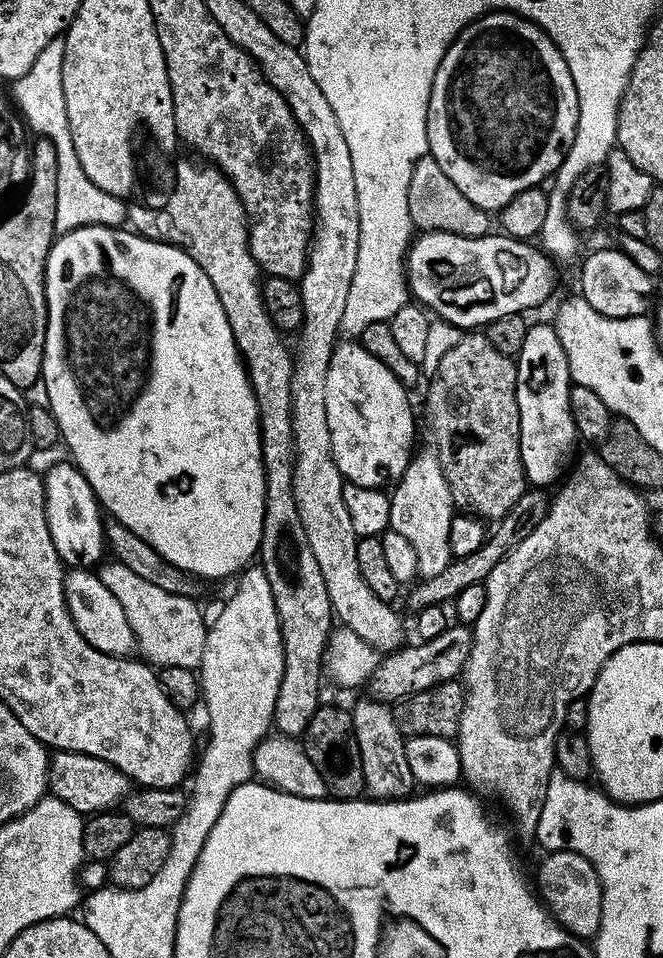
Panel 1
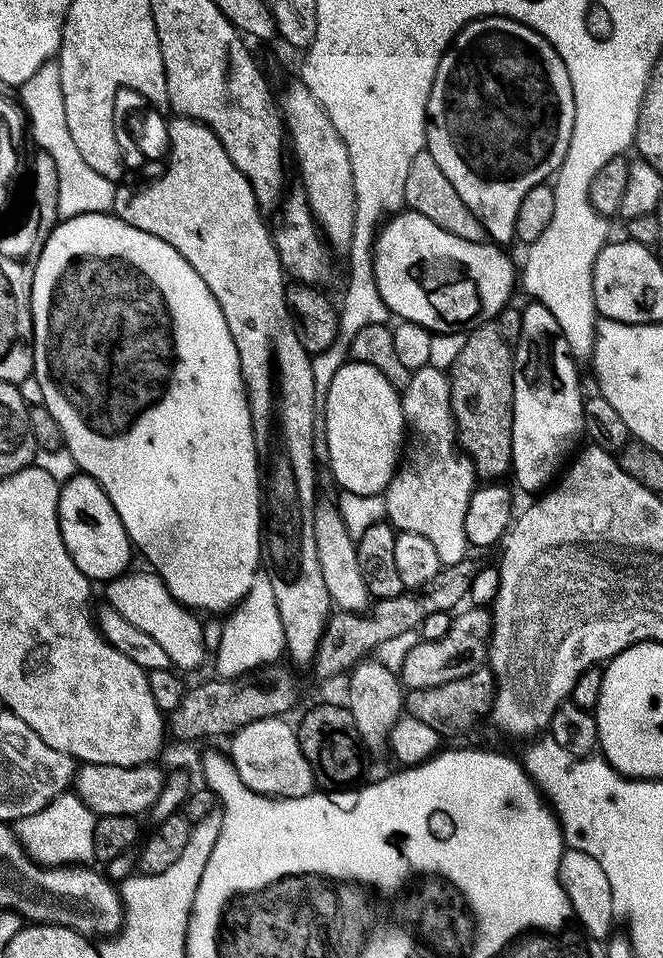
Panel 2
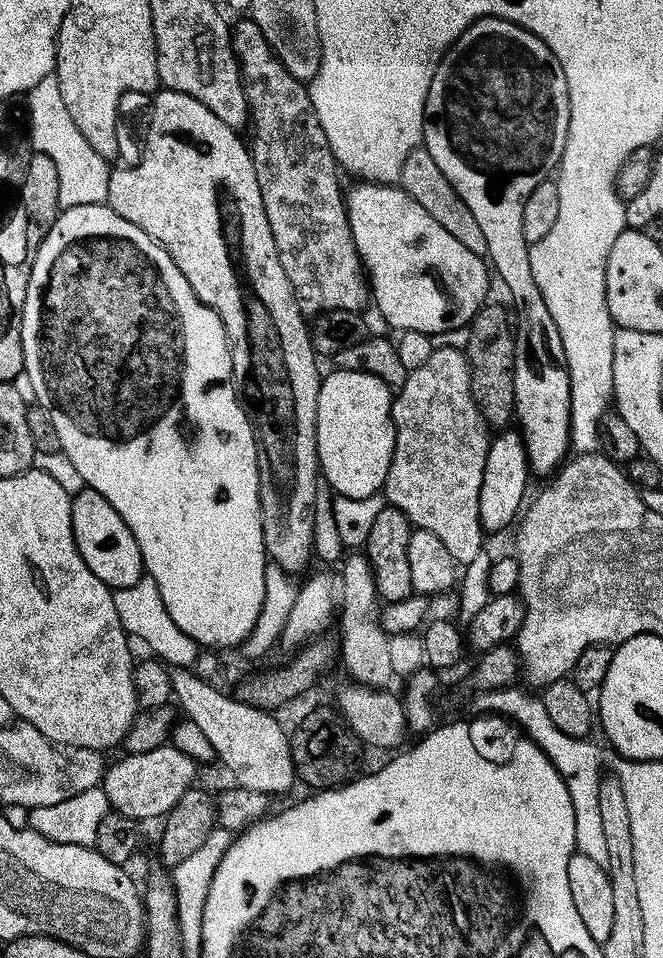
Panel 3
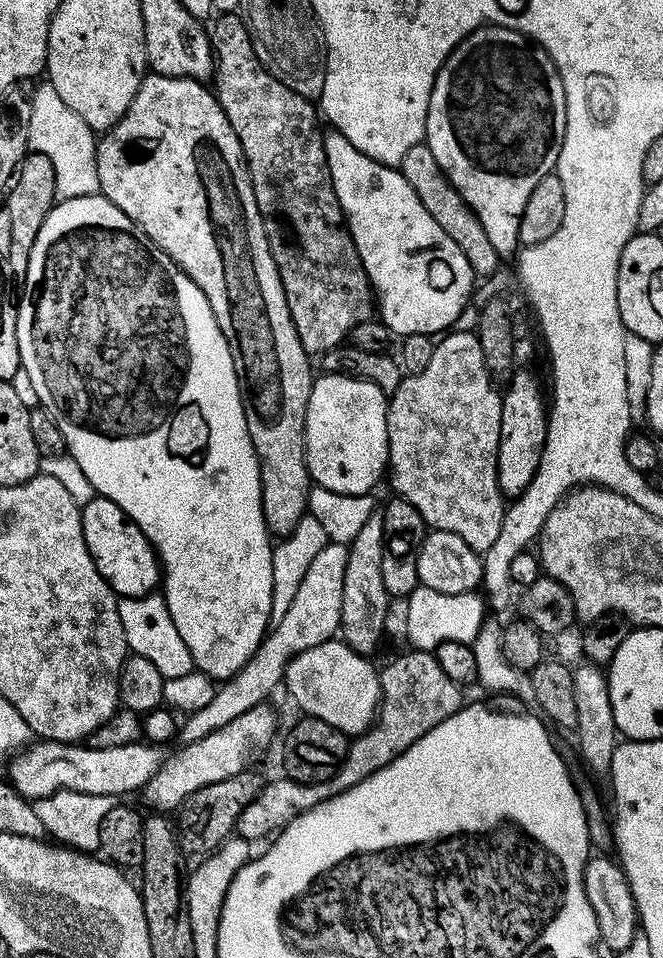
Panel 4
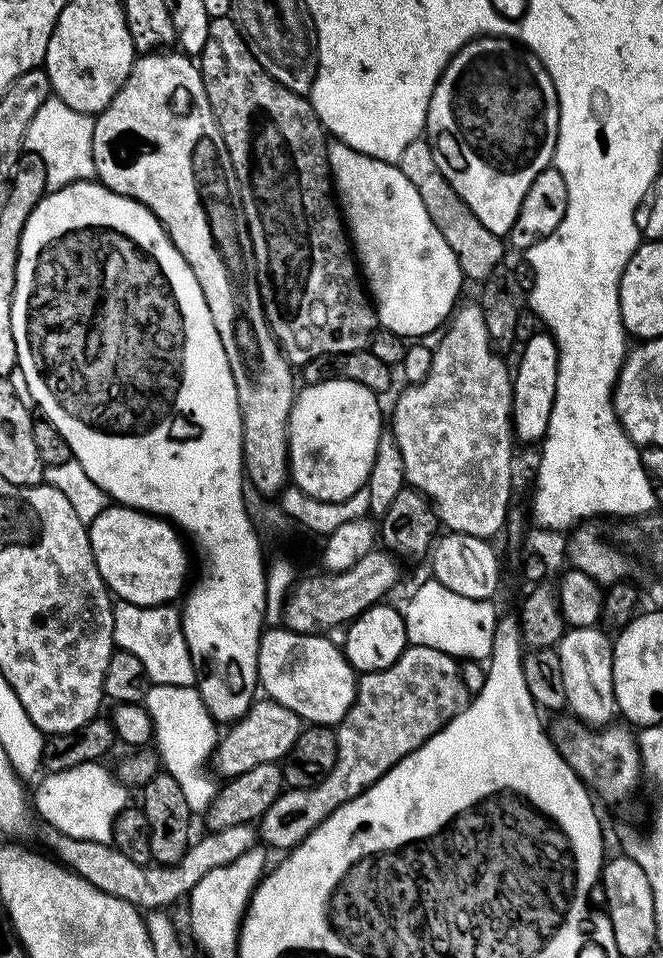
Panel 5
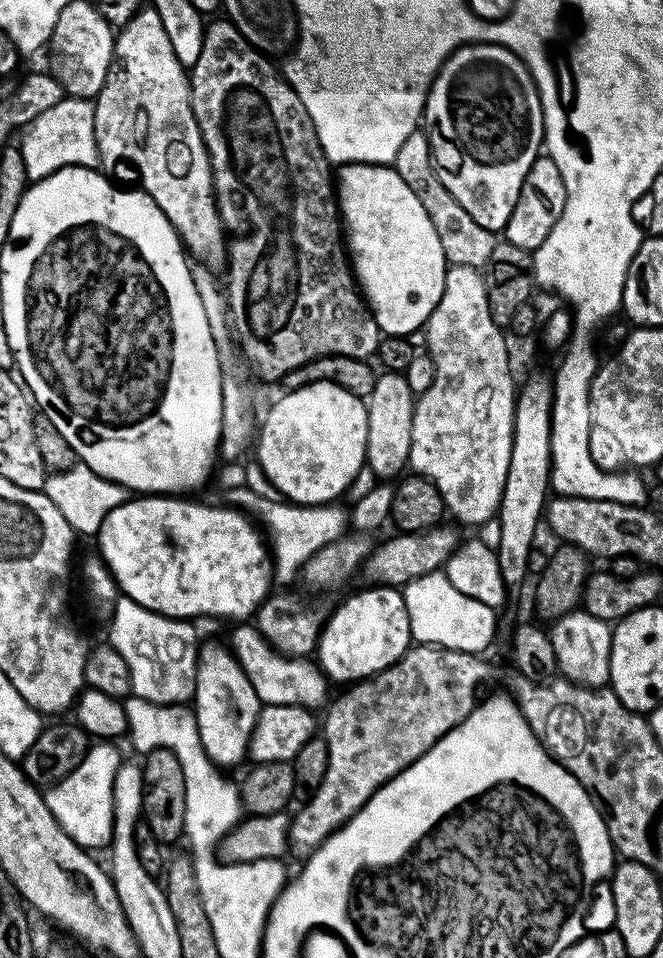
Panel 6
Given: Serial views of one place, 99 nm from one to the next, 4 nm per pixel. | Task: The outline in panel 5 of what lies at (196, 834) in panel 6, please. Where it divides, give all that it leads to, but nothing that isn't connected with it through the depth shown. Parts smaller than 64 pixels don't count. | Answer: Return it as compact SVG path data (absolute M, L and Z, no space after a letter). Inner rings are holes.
M152 684L145 692L142 703L151 718L154 746L163 769L178 782L192 811L205 811L218 788L215 782L213 784L204 776L202 764L207 760L209 763L219 743L220 730L217 730L219 727L209 714L199 689L195 685Z

